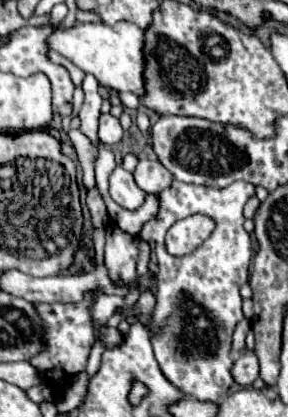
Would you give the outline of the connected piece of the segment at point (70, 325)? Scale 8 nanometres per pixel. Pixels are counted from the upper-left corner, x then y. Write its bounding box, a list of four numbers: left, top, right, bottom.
[29,291,95,379]

